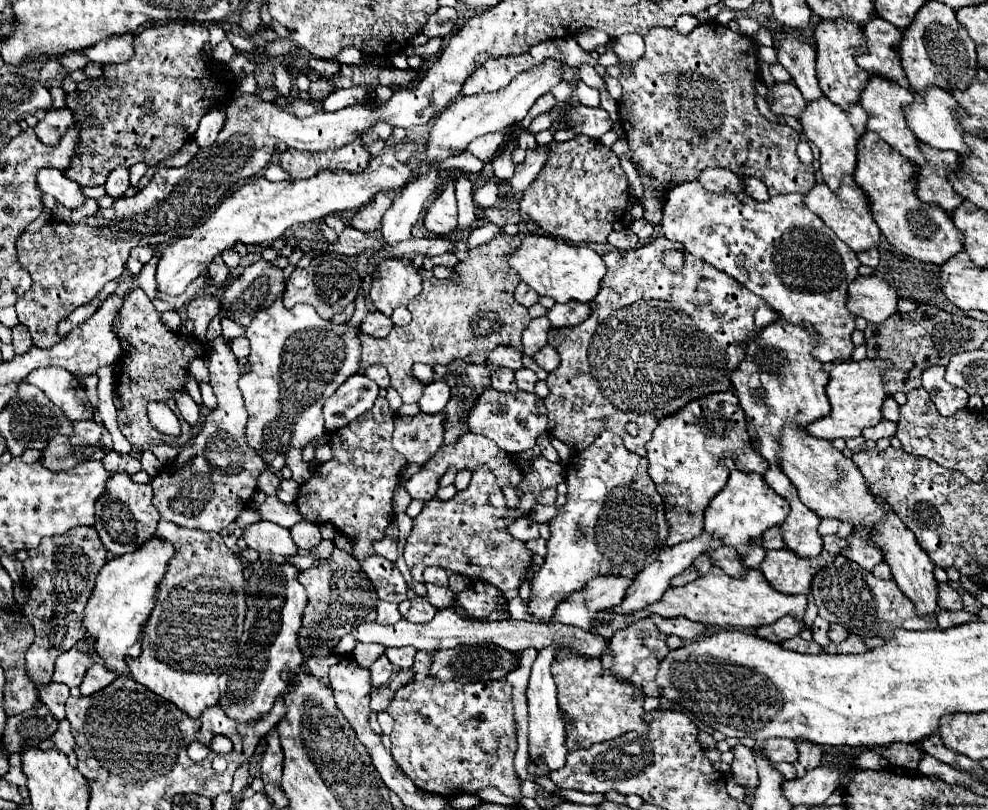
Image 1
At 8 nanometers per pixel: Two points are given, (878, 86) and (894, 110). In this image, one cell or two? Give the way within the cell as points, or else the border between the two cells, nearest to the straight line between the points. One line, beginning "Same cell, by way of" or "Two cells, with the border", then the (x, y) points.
Same cell, by way of (888, 98)

